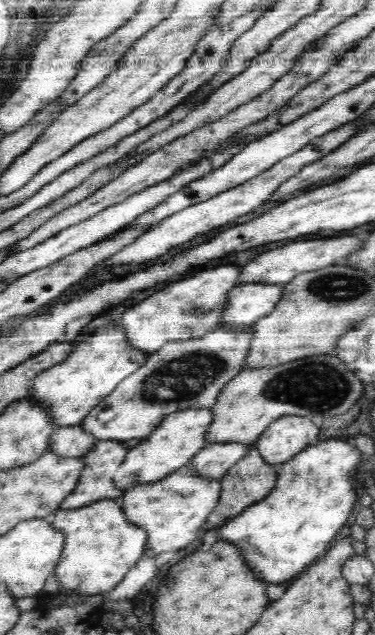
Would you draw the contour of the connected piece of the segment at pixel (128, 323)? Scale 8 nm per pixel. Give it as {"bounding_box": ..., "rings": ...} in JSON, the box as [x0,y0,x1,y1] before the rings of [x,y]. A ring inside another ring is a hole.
{"bounding_box":[120,266,238,354],"rings":[[[234,266],[204,268],[204,272],[198,272],[186,280],[172,280],[164,284],[162,290],[138,301],[138,304],[126,306],[125,311],[120,314],[126,345],[138,352],[152,354],[160,350],[166,342],[201,338],[213,332],[218,328],[218,318],[226,300],[226,292],[236,285],[238,273],[238,267]]]}

